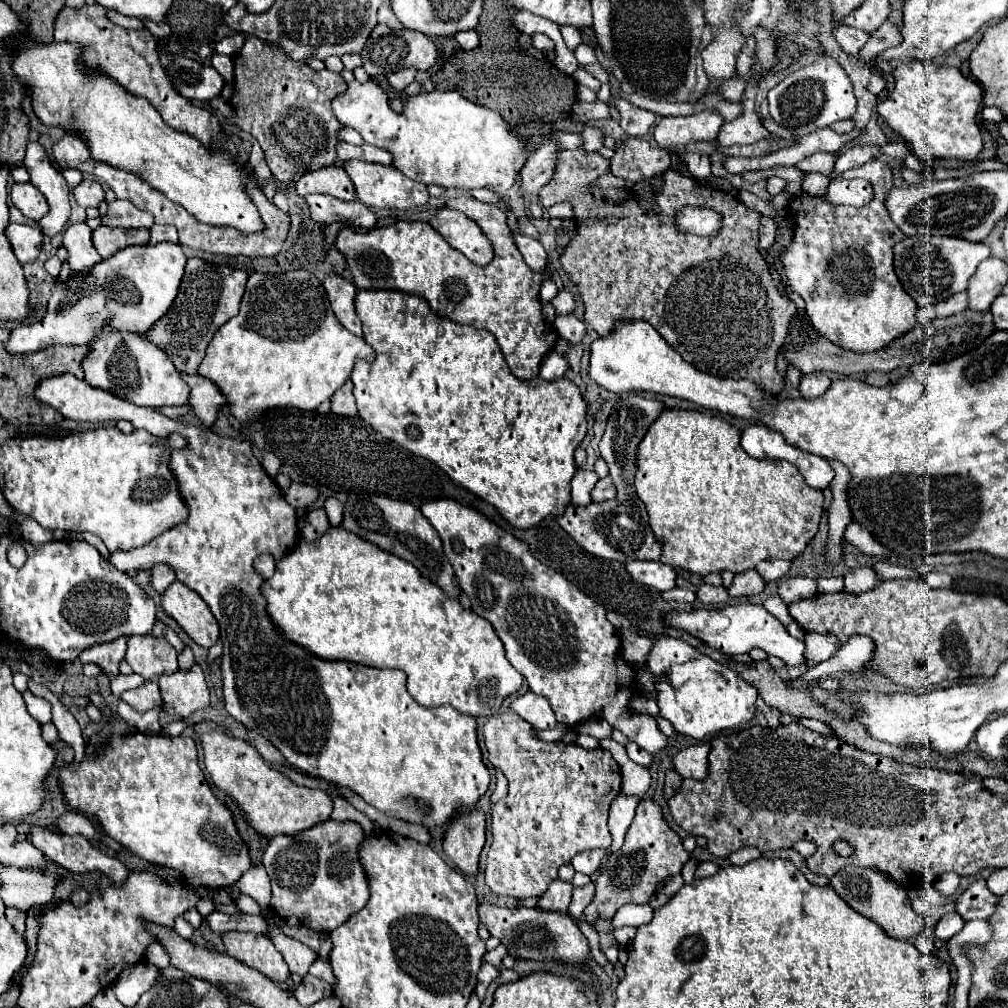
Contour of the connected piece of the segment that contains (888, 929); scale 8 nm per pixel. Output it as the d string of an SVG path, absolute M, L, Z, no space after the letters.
M845 867L831 879L831 887L837 891L837 895L849 907L853 907L857 913L865 915L867 919L875 921L889 937L911 941L925 927L923 919L911 909L907 891L903 887L893 885L893 881L883 873L877 873L877 871L865 869L865 867Z

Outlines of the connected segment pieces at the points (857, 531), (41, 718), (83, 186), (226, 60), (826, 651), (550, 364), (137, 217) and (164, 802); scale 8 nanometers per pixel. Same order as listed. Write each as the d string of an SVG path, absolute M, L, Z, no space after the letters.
M849 523L843 537L847 539L847 543L859 547L867 555L887 555L889 553L889 549L885 549L867 529L859 527L857 523Z
M25 691L23 693L23 701L27 705L27 711L33 719L37 719L41 725L43 723L49 723L51 721L51 705L41 699L41 697L35 697L31 691Z
M85 179L75 187L75 199L81 207L99 207L99 203L105 201L105 191L99 181Z
M215 53L211 57L211 67L217 69L217 73L223 77L225 85L231 85L233 83L233 61L231 61L231 57Z
M805 633L805 658L807 660L807 668L811 669L817 663L829 659L840 648L839 641L833 635Z
M551 351L551 353L543 359L539 377L547 379L547 381L555 381L555 379L559 379L559 377L565 375L565 369L567 369L567 359L565 359L563 355L559 355L557 351Z
M113 201L109 203L109 211L103 217L103 225L111 225L111 227L151 227L153 225L153 217L151 213L145 213L141 209L137 209L131 201Z
M147 733L113 735L105 747L97 751L97 757L85 757L81 763L71 763L59 771L63 801L71 811L87 815L89 821L97 821L105 835L127 847L133 855L169 867L181 873L183 883L189 887L229 887L251 867L249 849L241 841L231 811L215 799L211 787L205 781L203 771L197 765L197 749L191 737L159 737Z

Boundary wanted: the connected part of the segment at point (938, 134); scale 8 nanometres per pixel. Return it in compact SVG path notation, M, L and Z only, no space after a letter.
M923 61L897 65L893 69L893 79L895 87L891 95L877 105L877 113L907 141L907 147L921 157L921 161L975 161L981 155L983 137L977 125L981 87L975 81L967 79L957 67L943 67Z

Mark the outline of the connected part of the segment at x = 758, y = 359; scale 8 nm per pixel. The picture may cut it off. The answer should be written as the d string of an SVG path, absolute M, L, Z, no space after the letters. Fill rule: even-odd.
M565 149L561 155L559 155L559 163L557 163L557 169L555 169L555 177L539 191L539 199L541 199L541 205L545 207L551 207L553 203L561 203L561 201L571 201L573 203L573 211L575 211L575 225L577 225L577 235L575 239L571 241L569 247L565 247L565 253L561 257L561 265L563 269L569 273L571 281L579 287L581 291L581 299L585 303L585 321L601 335L601 337L607 337L615 323L619 323L621 319L623 321L645 321L649 325L653 325L659 335L687 361L691 363L693 367L697 367L699 371L703 373L709 373L709 375L715 375L715 377L727 377L727 379L751 379L755 383L759 383L763 389L767 389L769 393L777 395L783 391L785 387L785 379L783 375L777 371L775 367L775 357L781 349L781 345L785 343L785 337L787 337L787 327L789 327L789 321L791 317L795 315L795 305L793 301L785 299L779 295L773 279L771 279L771 273L769 273L769 267L765 263L765 259L761 257L759 253L759 231L761 231L761 213L759 211L753 211L749 207L745 207L737 197L733 197L731 193L723 193L723 191L717 191L717 189L711 189L711 187L705 187L677 171L667 171L665 173L665 183L661 187L661 193L657 195L655 199L655 207L653 209L643 209L631 195L629 191L625 189L599 189L599 187L593 187L591 183L609 171L609 161L603 159L599 153L589 153L585 155L583 149ZM681 205L699 205L699 207L711 207L715 211L719 211L723 215L723 229L719 231L719 235L715 237L697 237L697 235L683 235L681 231L677 231L675 227L675 209L679 209Z

